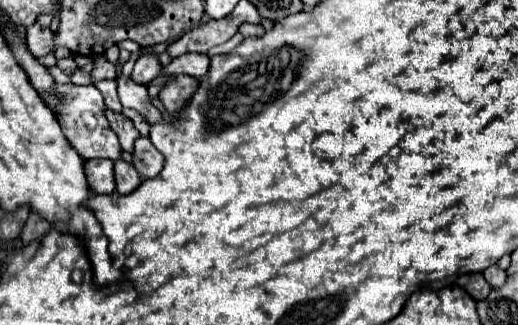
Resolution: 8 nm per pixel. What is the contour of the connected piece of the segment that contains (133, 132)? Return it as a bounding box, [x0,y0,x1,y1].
[105,109,139,153]

